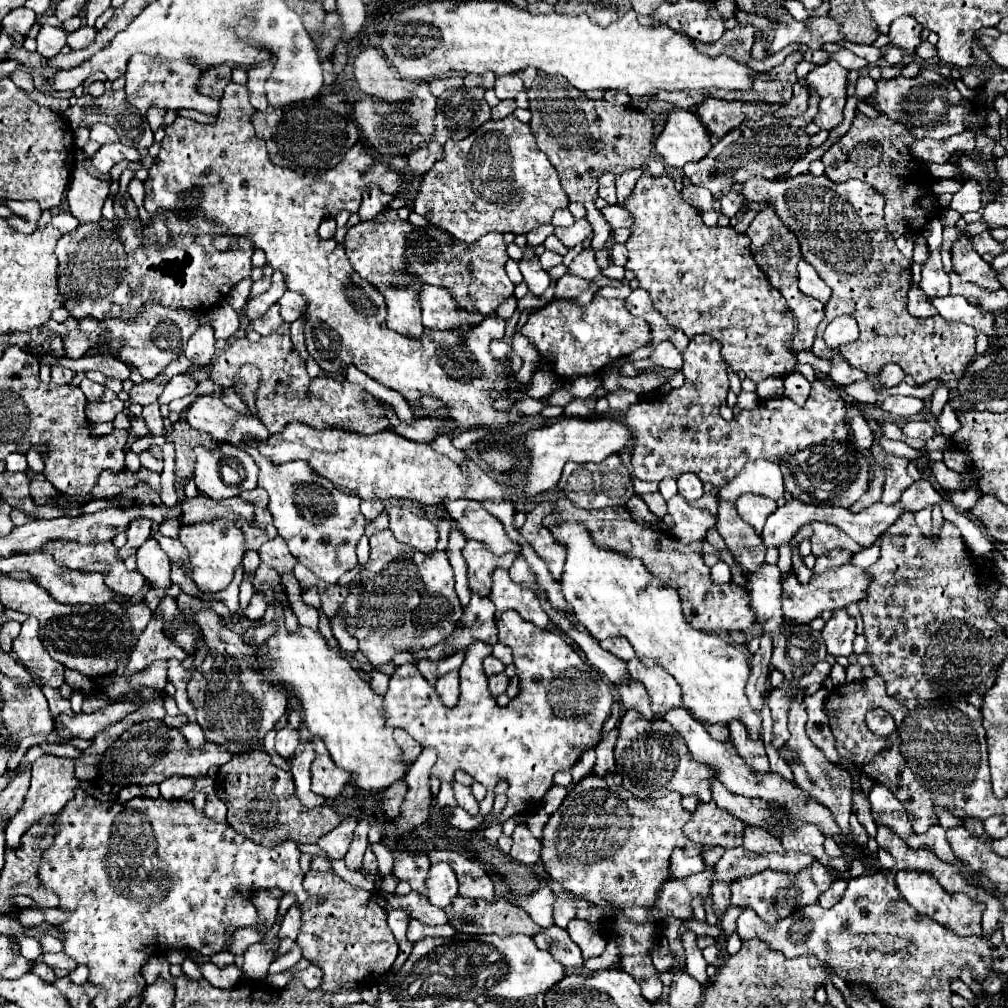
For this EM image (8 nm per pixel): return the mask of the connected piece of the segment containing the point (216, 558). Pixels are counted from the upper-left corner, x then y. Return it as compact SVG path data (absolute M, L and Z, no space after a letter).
M214 520L214 522L204 522L204 524L182 526L180 528L180 540L190 554L192 580L198 586L198 590L216 594L232 582L234 570L242 562L242 556L244 556L244 552L242 552L244 534L240 528L234 526L234 522Z

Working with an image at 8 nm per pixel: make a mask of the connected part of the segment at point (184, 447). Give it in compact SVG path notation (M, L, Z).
M184 418L178 420L176 424L172 424L170 432L164 430L164 438L166 438L166 442L172 442L174 450L176 450L176 468L174 468L176 482L192 478L190 470L194 470L194 448L196 446L214 448L214 446L222 444L222 442L214 440L210 434L190 428L190 424Z

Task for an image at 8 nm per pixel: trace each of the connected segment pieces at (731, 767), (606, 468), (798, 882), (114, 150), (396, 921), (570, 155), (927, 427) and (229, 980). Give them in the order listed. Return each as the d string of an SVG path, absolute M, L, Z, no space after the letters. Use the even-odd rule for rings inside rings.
M674 708L674 710L670 710L670 712L664 716L664 720L670 722L670 724L680 732L680 736L686 740L686 744L688 744L688 748L690 748L694 760L698 760L698 762L702 762L702 764L708 764L708 766L712 766L712 768L718 770L718 780L720 780L730 792L742 794L742 796L748 796L748 798L762 798L762 800L766 800L766 802L770 802L770 800L772 800L772 802L778 802L778 804L782 804L782 808L786 808L788 812L794 812L794 816L798 816L798 820L802 820L802 822L806 822L806 824L808 824L808 822L810 822L810 824L816 824L818 830L820 830L826 838L832 836L832 838L838 842L838 824L836 824L834 818L830 816L830 810L828 810L828 808L822 808L822 804L818 804L818 800L814 800L808 792L804 792L802 788L798 788L794 782L784 780L782 776L778 776L778 774L774 774L774 772L766 772L766 774L754 772L726 742L714 740L714 738L706 732L706 728L704 728L698 720L694 720L694 718L690 716L690 712L684 710L684 708Z
M612 454L600 464L566 464L558 488L568 496L568 500L584 510L622 506L632 496L632 474L622 464L620 456Z
M814 860L814 864L810 864L806 870L790 874L790 872L774 872L774 870L764 870L760 874L754 874L750 878L732 882L732 906L742 906L742 908L752 908L758 916L762 916L764 922L778 922L786 916L790 916L794 912L794 908L798 906L806 906L806 904L816 904L818 896L830 888L830 884L834 880L842 880L844 874L834 872L824 868L818 860Z
M114 142L114 144L102 144L100 150L90 158L92 166L100 172L110 172L110 168L122 160L128 160L128 162L138 162L140 160L140 154L136 148L130 148L130 146L124 146L120 142Z
M404 910L388 912L388 926L390 926L390 930L392 930L392 934L394 934L394 938L400 946L400 954L398 954L398 958L394 962L394 968L392 968L392 972L396 972L406 962L406 958L410 956L410 950L412 950L412 942L408 942L408 938L406 938L408 914Z
M538 72L534 78L532 86L528 88L528 98L532 112L530 128L536 144L558 170L562 188L568 198L580 202L586 208L586 220L594 228L592 246L598 250L612 234L612 226L602 220L600 210L594 206L598 198L598 178L606 172L618 176L626 170L642 168L646 164L654 140L652 120L632 106L608 104L602 98L590 100L584 92L570 86L564 76L546 76L544 72ZM596 142L604 142L606 148L602 152L594 150Z
M922 420L922 422L906 422L902 432L908 436L908 438L920 438L920 440L928 440L934 436L934 428L930 422Z
M190 952L190 958L198 964L202 976L204 976L210 984L214 984L214 986L234 988L236 982L240 980L240 976L242 976L242 970L240 970L236 964L230 964L230 966L224 966L224 968L218 968L218 966L214 966L212 962L200 964L200 954L198 954L198 952Z

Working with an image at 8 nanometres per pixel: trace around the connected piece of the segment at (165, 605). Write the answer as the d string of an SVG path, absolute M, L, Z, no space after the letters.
M166 596L162 602L160 602L160 606L158 606L158 610L162 610L164 612L164 624L168 624L168 620L172 620L174 618L174 612L176 612L176 602L170 598L170 596Z

